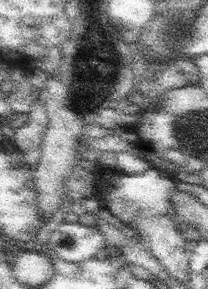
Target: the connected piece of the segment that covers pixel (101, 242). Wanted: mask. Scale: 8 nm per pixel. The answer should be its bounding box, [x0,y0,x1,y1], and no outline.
[45,221,106,264]

